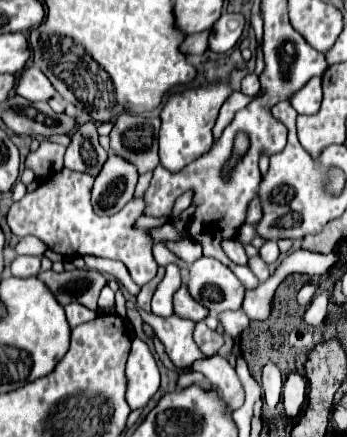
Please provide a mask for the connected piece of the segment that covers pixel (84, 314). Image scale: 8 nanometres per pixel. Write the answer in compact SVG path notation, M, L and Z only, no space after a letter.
M76 302L66 306L64 310L66 310L66 320L68 320L70 328L76 328L78 324L84 324L84 322L88 322L88 320L92 320L96 316L96 312L86 310L86 306L78 306Z

